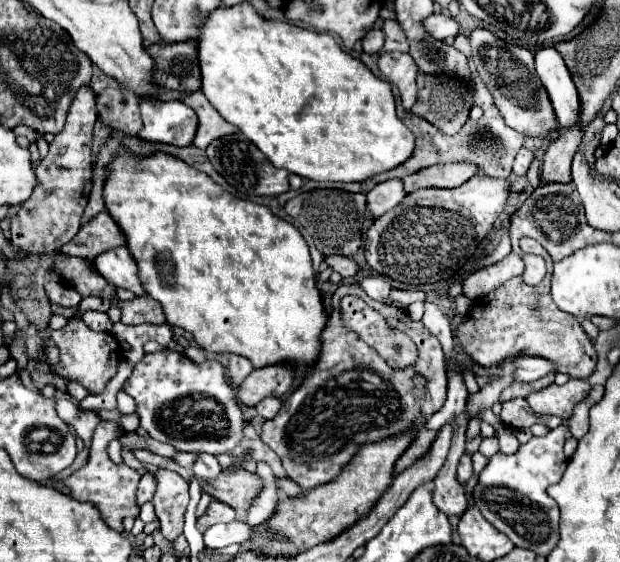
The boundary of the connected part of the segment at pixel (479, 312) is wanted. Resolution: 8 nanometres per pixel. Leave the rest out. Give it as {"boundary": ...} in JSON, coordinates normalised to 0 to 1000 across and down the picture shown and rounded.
{"boundary":[[[881,454],[884,461],[884,486],[874,496],[871,507],[848,507],[839,493],[829,493],[816,504],[810,504],[803,514],[790,518],[787,525],[774,528],[765,536],[761,553],[752,560],[748,575],[739,578],[735,600],[742,607],[742,614],[748,617],[752,628],[761,632],[765,642],[771,642],[781,653],[790,653],[797,646],[810,646],[819,635],[832,635],[839,628],[848,632],[871,632],[881,635],[887,642],[894,642],[900,649],[903,664],[916,664],[919,671],[929,674],[948,674],[955,667],[955,657],[961,657],[961,642],[965,642],[965,628],[958,621],[958,607],[952,607],[952,600],[945,596],[945,589],[935,578],[932,564],[923,564],[913,553],[903,553],[894,536],[887,532],[887,493],[890,493],[890,461]]]}

